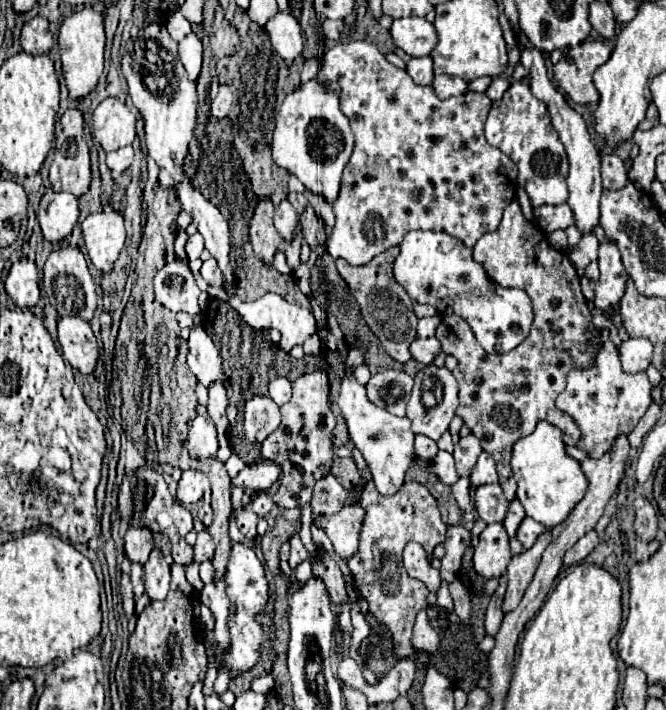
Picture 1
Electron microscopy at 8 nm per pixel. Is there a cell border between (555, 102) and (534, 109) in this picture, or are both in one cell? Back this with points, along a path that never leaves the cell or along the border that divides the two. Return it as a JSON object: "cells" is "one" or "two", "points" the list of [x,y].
{"cells":"two","points":[[527,80],[532,94],[538,100],[541,100],[548,109],[552,126],[556,129],[557,135],[559,135],[562,144],[564,144],[567,156]]}

